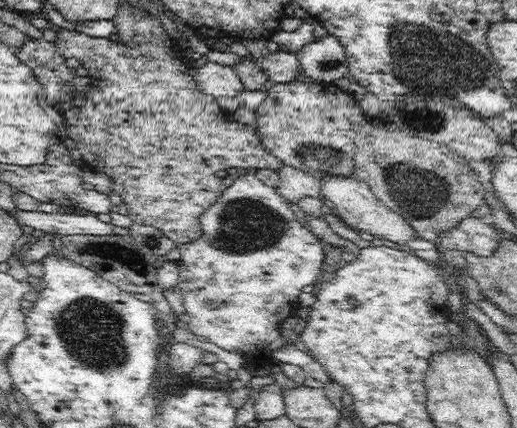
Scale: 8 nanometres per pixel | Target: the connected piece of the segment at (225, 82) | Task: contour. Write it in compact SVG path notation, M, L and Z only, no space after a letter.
M208 62L200 67L195 82L201 91L212 95L215 99L223 96L235 97L245 90L233 67L220 63Z

